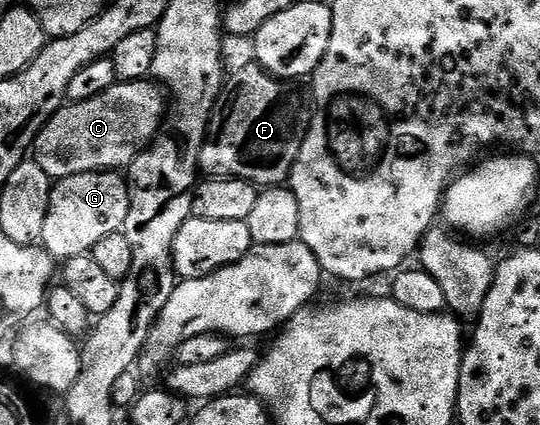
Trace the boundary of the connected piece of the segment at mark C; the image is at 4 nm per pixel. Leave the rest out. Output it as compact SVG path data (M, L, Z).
M154 80L125 81L93 99L64 104L48 119L33 146L33 159L52 179L72 177L82 173L105 173L126 170L135 157L150 145L165 120L169 108L164 90Z

